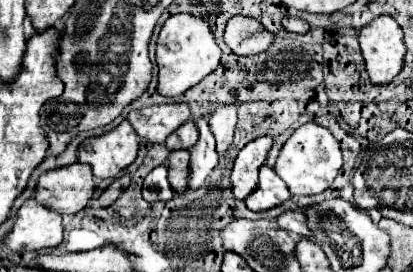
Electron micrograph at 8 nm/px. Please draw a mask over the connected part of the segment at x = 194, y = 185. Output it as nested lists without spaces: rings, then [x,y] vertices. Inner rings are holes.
[[[198,117],[194,123],[200,131],[200,139],[190,149],[190,155],[192,155],[192,159],[190,159],[190,189],[198,189],[218,163],[216,141],[214,141],[214,135],[208,127],[208,119]]]

